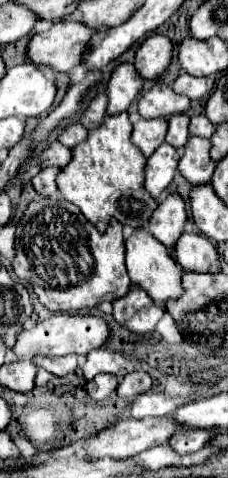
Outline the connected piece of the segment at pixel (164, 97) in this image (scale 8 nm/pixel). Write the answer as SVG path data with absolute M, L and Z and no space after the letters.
M155 83L151 91L139 97L139 113L143 119L155 117L171 117L177 113L185 113L191 107L191 101L177 95L169 85Z

